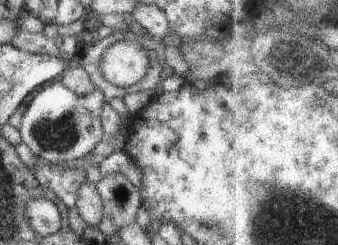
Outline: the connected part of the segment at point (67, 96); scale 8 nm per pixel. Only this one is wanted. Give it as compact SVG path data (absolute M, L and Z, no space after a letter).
M59 82L50 83L25 107L18 130L21 141L48 164L73 160L80 163L105 138L101 119L105 101L104 93L97 86L90 94L78 96Z

